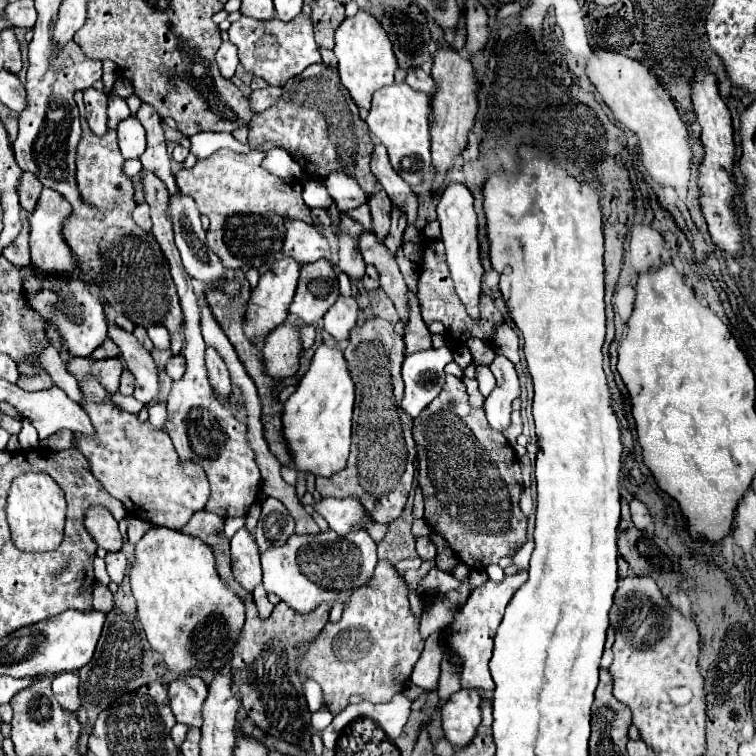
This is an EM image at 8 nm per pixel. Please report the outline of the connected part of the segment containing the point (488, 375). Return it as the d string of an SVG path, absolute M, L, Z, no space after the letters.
M478 365L478 367L476 367L476 379L478 379L478 383L480 383L480 393L482 393L484 397L488 397L488 395L492 393L492 389L496 387L496 379L494 379L492 371L490 371L488 367L484 367L484 365Z

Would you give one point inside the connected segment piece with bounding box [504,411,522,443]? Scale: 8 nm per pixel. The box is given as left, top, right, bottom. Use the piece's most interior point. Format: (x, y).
(515, 429)

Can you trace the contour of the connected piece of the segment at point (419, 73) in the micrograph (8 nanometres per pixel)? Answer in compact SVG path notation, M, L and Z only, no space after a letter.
M408 69L408 73L406 73L406 83L408 83L412 89L416 89L416 91L424 91L426 95L434 95L434 93L436 93L436 83L434 83L434 79L432 79L428 73L424 73L422 69Z

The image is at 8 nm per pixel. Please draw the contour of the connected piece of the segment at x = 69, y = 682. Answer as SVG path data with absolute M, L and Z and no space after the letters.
M58 673L52 679L52 693L58 699L58 703L68 709L76 711L80 705L78 697L78 675L76 673Z

